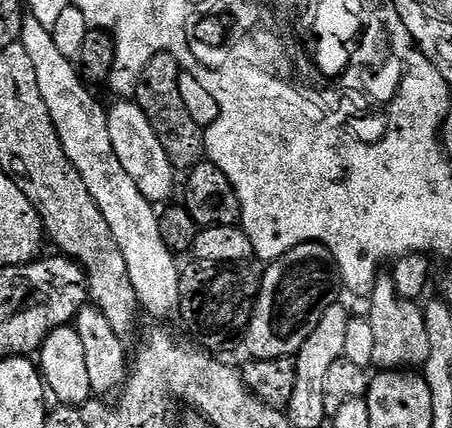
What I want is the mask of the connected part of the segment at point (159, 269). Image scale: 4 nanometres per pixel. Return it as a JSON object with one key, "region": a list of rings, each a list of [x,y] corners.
{"region":[[[25,17],[20,42],[34,64],[38,89],[42,92],[42,100],[46,100],[46,108],[50,108],[50,120],[54,120],[58,140],[70,164],[74,164],[78,176],[82,176],[82,184],[86,184],[90,196],[94,196],[94,204],[98,204],[102,216],[106,216],[114,240],[118,240],[122,260],[126,260],[126,268],[130,268],[130,284],[134,284],[143,311],[156,318],[175,315],[180,308],[181,267],[176,266],[177,255],[172,254],[162,240],[157,207],[138,192],[138,184],[130,180],[114,153],[107,109],[103,105],[100,107],[99,100],[92,95],[95,93],[82,81],[73,59],[58,52],[52,31],[42,28],[38,20]]]}

